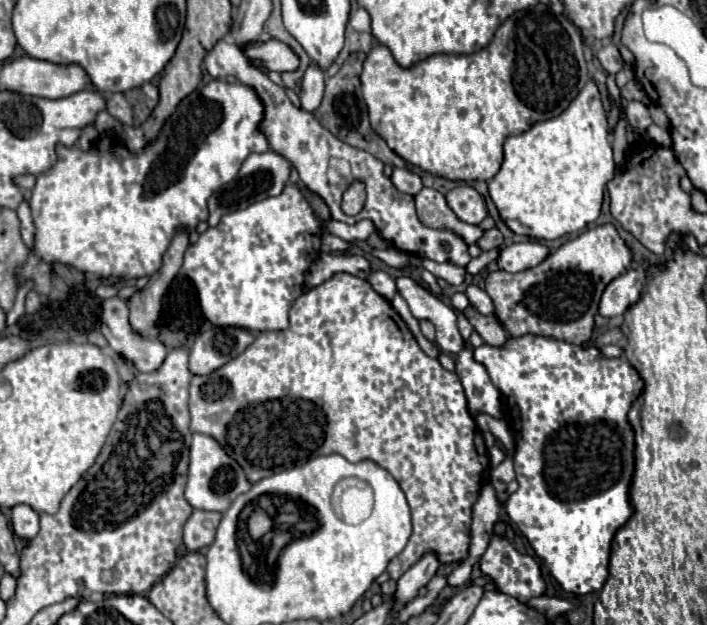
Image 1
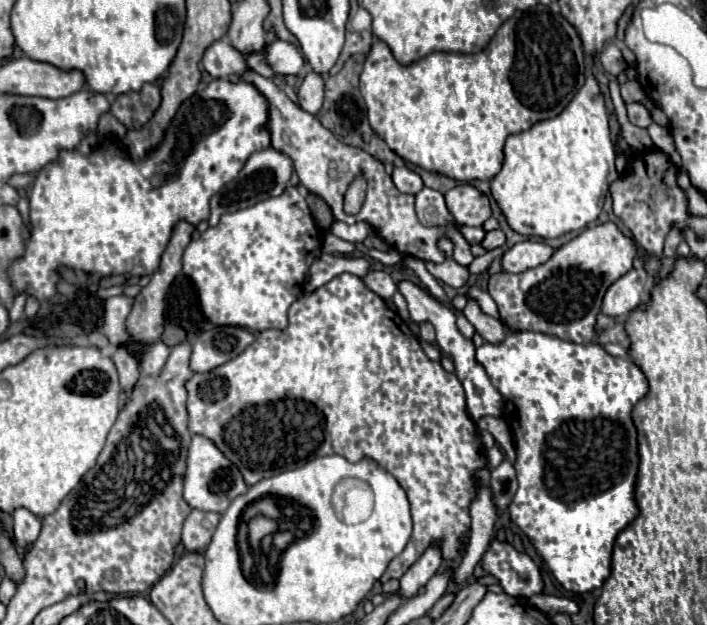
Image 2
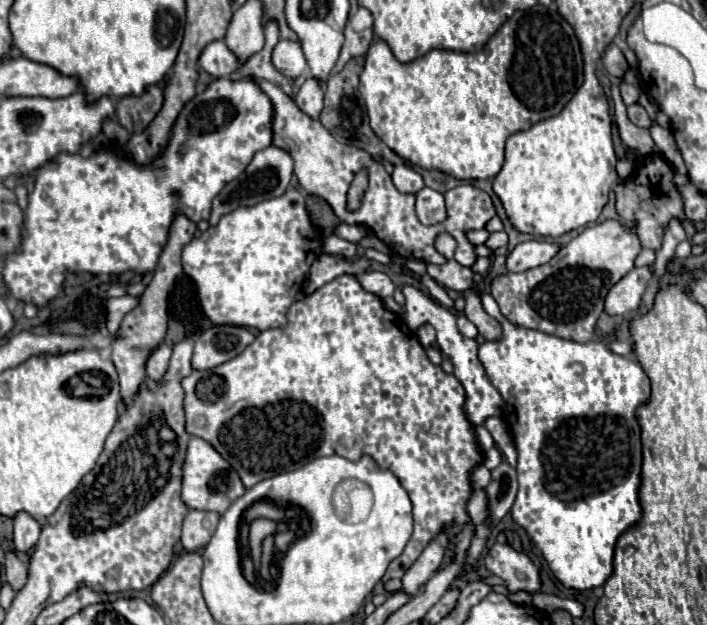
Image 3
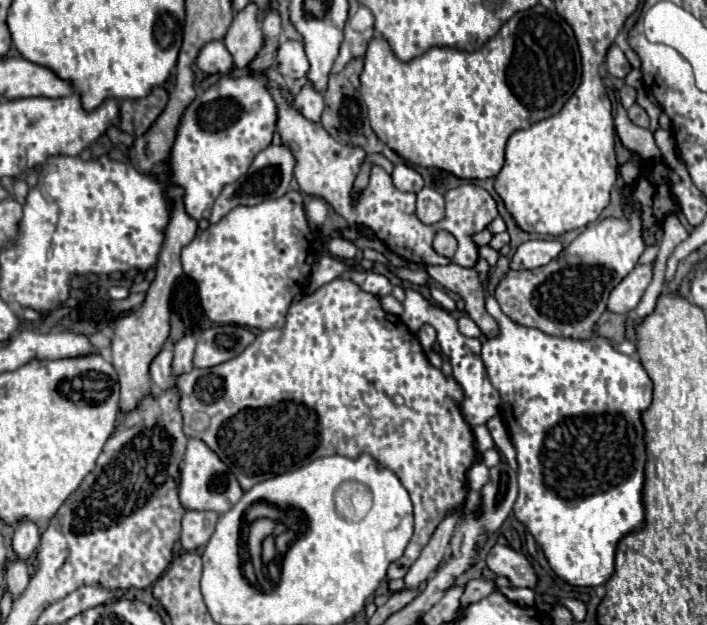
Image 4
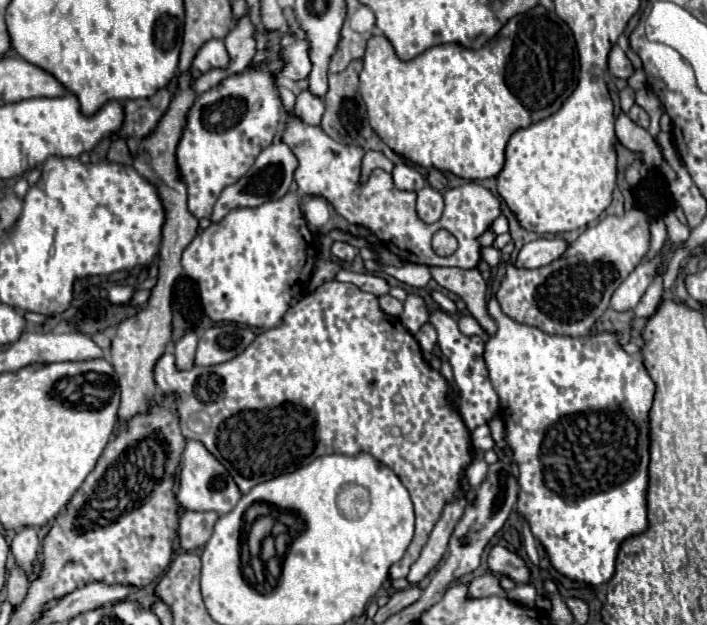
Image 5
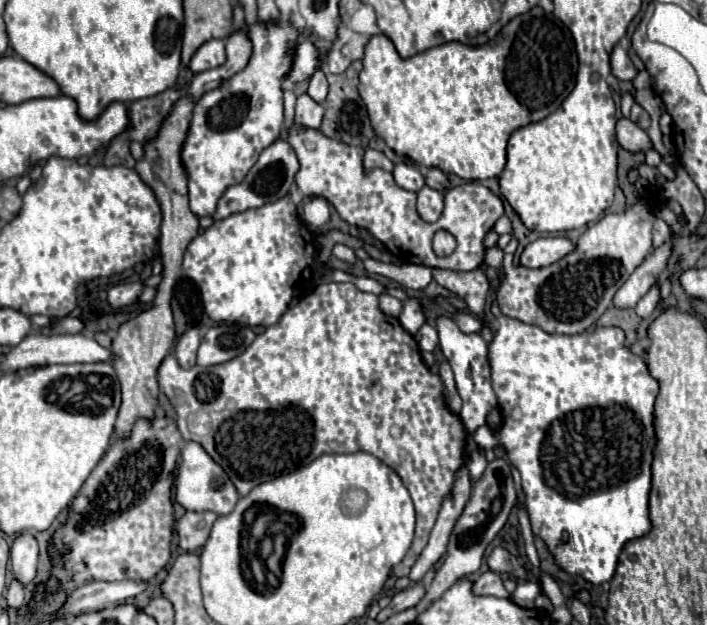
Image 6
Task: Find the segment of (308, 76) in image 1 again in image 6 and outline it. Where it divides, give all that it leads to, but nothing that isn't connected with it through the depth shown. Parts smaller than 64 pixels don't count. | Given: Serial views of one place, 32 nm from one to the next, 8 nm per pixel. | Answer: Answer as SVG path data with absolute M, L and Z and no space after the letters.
M302 94L302 96L298 96L298 102L296 102L294 126L304 128L304 130L308 130L308 128L318 130L322 124L322 114L324 114L324 108L320 104L316 104L308 94Z

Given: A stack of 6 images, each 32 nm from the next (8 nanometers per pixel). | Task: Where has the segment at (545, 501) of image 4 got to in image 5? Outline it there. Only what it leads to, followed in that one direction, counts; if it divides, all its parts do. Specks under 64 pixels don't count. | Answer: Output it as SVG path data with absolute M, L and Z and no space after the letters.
M496 298L488 302L490 316L498 322L498 332L486 342L486 364L488 372L492 372L492 386L500 398L500 418L504 422L504 440L508 448L512 450L512 462L520 470L520 496L518 496L518 512L528 520L532 534L544 544L552 566L562 572L564 576L572 580L582 580L592 586L600 586L608 582L614 574L616 556L620 550L620 544L632 536L638 536L648 530L648 506L646 506L646 494L648 494L648 464L650 464L650 408L656 394L656 384L648 376L644 360L640 356L630 356L622 344L618 332L594 332L588 336L550 336L542 332L540 328L520 324L506 314L502 314Z

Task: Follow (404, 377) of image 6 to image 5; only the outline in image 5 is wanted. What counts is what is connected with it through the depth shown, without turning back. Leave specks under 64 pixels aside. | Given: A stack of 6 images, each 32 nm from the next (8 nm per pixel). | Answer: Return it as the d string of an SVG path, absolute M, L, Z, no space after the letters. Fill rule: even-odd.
M336 280L324 282L312 294L304 296L300 302L296 302L294 306L290 306L288 312L284 314L284 320L282 320L280 326L274 326L274 328L268 328L268 330L260 332L256 336L256 340L242 354L238 354L236 358L232 358L228 362L210 366L210 368L194 366L190 370L178 370L172 352L166 352L158 360L158 364L154 368L154 380L156 380L156 386L162 392L166 392L168 396L174 398L176 410L180 414L180 428L182 428L184 438L186 440L198 440L198 442L202 442L206 446L206 450L228 470L228 474L234 478L234 482L236 482L236 486L240 488L242 494L248 494L250 488L254 488L260 482L272 480L272 478L280 476L280 474L294 472L294 470L310 464L312 460L316 460L318 456L324 456L324 454L346 454L346 456L354 456L358 452L368 452L368 454L376 456L376 460L380 460L382 464L386 464L388 468L392 468L396 472L396 476L402 480L402 484L406 486L406 490L410 492L410 498L414 502L416 532L414 532L414 540L408 546L404 558L390 568L390 578L406 578L408 576L410 566L420 556L424 544L428 542L428 536L430 536L434 524L440 518L440 512L444 508L444 500L448 500L448 496L452 496L452 492L456 492L456 480L460 480L460 472L464 472L464 468L472 460L470 432L468 432L468 428L464 428L464 422L460 420L458 410L454 410L452 404L450 404L450 400L448 400L450 398L450 388L448 388L446 380L440 376L440 372L436 372L436 370L432 370L428 366L428 362L422 356L420 344L416 344L416 338L410 332L404 330L404 326L400 324L398 318L384 314L380 310L380 306L378 306L378 298L374 294L362 292L360 288L356 288L354 284L348 284L348 282L336 282ZM194 412L208 412L208 416L210 416L210 428L208 428L206 434L194 434L188 428L186 418L190 418Z

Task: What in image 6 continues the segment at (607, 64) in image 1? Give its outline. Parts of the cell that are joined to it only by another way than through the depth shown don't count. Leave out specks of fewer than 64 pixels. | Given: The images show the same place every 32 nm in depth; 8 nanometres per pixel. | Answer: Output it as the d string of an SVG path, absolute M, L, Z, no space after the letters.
M616 44L616 48L612 50L610 64L612 64L612 74L614 74L618 80L628 80L628 82L632 82L632 80L636 78L636 74L638 74L638 70L634 68L634 64L632 64L628 52L626 52L620 44Z

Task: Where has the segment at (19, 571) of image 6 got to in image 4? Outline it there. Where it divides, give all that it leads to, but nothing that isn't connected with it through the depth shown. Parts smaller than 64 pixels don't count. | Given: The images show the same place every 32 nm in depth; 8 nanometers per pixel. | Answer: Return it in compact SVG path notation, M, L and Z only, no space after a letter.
M18 524L16 526L16 534L12 540L12 548L18 560L22 562L32 562L36 556L36 550L40 546L40 534L38 534L38 526L36 524Z

